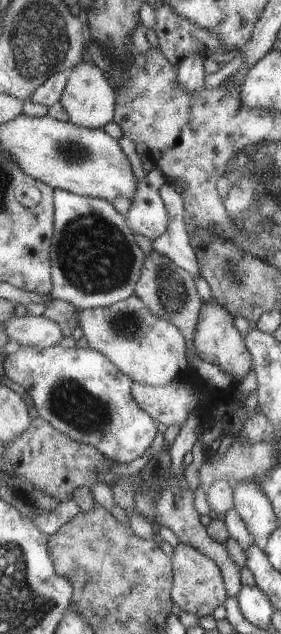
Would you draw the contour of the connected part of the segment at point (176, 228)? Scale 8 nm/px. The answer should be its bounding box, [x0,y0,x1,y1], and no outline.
[153,183,202,279]

